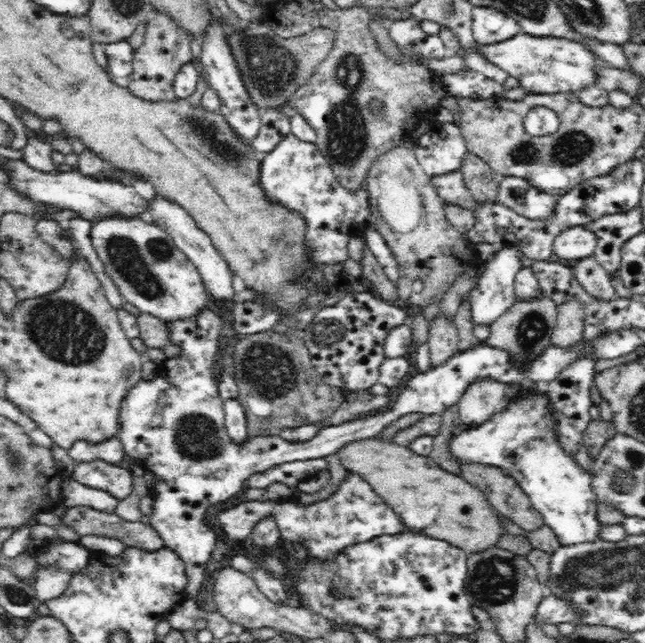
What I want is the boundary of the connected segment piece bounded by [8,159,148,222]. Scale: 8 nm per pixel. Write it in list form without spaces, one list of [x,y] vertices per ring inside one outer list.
[[[22,159],[8,160],[8,167],[12,167],[12,179],[16,179],[14,181],[16,191],[28,195],[28,199],[32,199],[34,202],[74,211],[83,220],[94,222],[104,219],[106,216],[134,216],[138,219],[142,218],[145,212],[144,206],[148,206],[148,200],[144,200],[132,188],[132,185],[125,186],[106,179],[97,180],[83,176],[79,172],[58,172],[58,174],[39,172],[39,170],[27,166]]]

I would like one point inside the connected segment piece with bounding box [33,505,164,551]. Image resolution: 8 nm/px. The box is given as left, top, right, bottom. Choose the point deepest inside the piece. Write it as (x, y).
(84, 520)

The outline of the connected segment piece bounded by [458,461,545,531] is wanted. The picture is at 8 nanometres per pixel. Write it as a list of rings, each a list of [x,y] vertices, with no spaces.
[[[458,461],[458,463],[460,463],[460,475],[467,479],[472,486],[479,487],[479,489],[487,495],[488,502],[491,503],[492,508],[496,510],[498,514],[506,516],[525,531],[538,529],[545,524],[541,512],[538,512],[538,510],[533,507],[530,497],[520,488],[516,479],[514,479],[508,471],[492,465],[482,467],[470,462]]]

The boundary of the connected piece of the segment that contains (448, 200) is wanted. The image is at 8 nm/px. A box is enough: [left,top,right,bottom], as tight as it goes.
[431,171,477,212]

